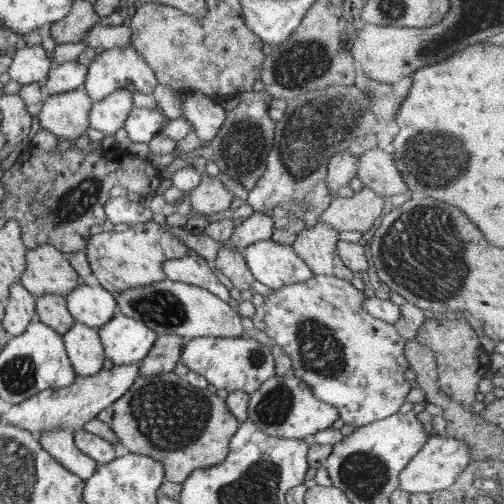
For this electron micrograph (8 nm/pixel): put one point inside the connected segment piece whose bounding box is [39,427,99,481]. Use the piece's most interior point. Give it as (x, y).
(60, 443)

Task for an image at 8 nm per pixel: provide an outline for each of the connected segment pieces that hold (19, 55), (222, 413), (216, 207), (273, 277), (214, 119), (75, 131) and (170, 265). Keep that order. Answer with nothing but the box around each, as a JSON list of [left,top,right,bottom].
[[7,45,51,86],[110,371,241,484],[189,171,234,215],[242,238,314,290],[181,92,226,142],[38,87,92,142],[162,248,230,301]]

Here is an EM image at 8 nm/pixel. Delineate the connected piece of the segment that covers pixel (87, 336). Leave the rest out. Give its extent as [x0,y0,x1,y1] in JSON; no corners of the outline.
[63,322,107,375]

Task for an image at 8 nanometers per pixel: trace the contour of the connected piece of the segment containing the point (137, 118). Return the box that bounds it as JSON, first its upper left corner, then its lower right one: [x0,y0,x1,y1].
[123,104,165,147]

